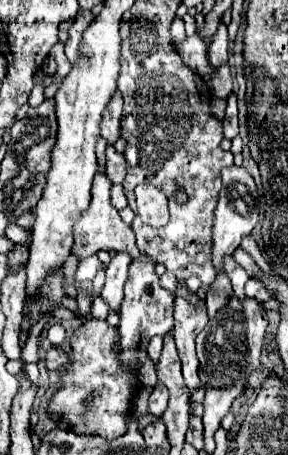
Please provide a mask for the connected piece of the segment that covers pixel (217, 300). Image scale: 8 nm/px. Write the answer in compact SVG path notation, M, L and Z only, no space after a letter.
M222 270L222 274L216 274L216 280L210 284L208 294L206 294L206 306L208 306L208 314L216 314L220 308L226 306L228 298L232 294L232 286L230 280L226 278L226 272Z

